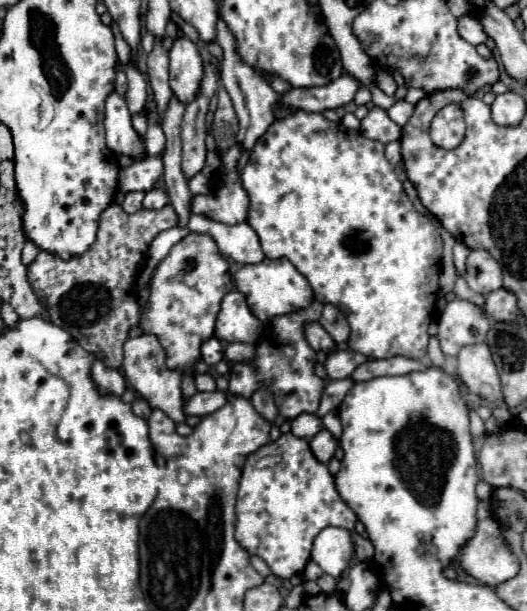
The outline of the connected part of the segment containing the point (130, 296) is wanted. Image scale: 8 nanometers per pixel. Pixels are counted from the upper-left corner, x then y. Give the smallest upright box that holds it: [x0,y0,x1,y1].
[27,203,177,367]

